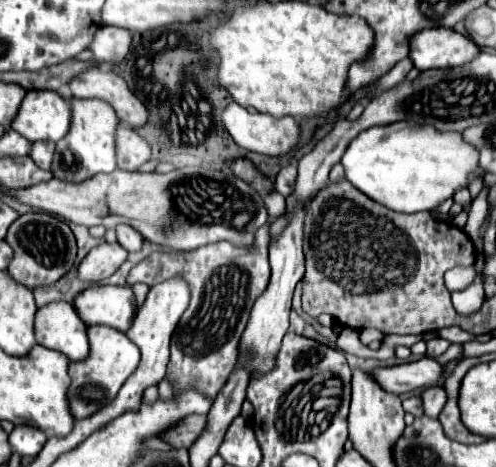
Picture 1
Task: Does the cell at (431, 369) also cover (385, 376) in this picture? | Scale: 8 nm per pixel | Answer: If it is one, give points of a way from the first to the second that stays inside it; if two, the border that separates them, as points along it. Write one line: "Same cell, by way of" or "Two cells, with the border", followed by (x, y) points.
Same cell, by way of (408, 372)

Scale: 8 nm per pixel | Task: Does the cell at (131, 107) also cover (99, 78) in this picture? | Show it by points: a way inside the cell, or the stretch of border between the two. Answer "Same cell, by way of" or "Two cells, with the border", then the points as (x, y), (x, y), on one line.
Same cell, by way of (119, 89)

